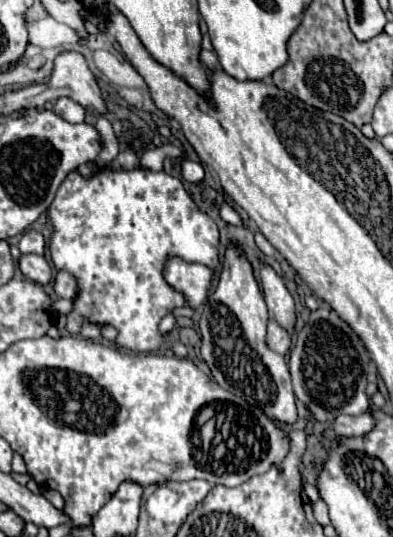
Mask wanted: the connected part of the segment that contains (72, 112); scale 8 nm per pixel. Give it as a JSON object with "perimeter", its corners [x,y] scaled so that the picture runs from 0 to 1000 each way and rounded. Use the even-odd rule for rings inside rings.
{"perimeter":[[[150,182],[140,190],[140,201],[135,201],[140,212],[150,212],[160,223],[181,227],[181,231],[206,231],[216,223],[216,201],[206,194],[196,194],[191,186],[181,182]]]}

